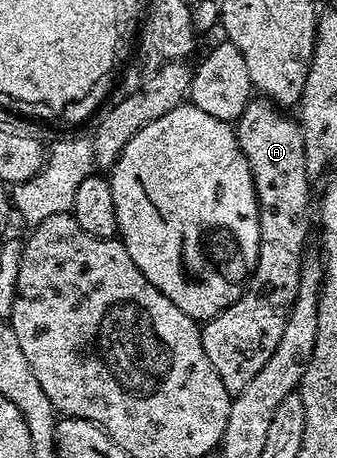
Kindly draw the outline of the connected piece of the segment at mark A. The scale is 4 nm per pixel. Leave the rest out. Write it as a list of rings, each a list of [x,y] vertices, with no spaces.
[[[254,97],[246,103],[243,113],[235,120],[237,144],[247,157],[247,165],[251,165],[255,181],[259,205],[259,257],[244,293],[234,303],[227,305],[223,313],[204,320],[201,327],[203,353],[207,353],[211,365],[215,365],[215,373],[219,373],[219,381],[223,381],[230,396],[239,394],[250,381],[255,381],[259,369],[263,369],[271,353],[275,353],[275,345],[279,345],[279,337],[283,337],[283,325],[287,325],[289,307],[295,305],[295,293],[299,293],[299,273],[307,258],[305,242],[309,239],[309,215],[311,219],[311,177],[305,164],[300,122],[296,118],[288,119],[285,115],[288,114],[276,103],[271,103],[264,97]]]

